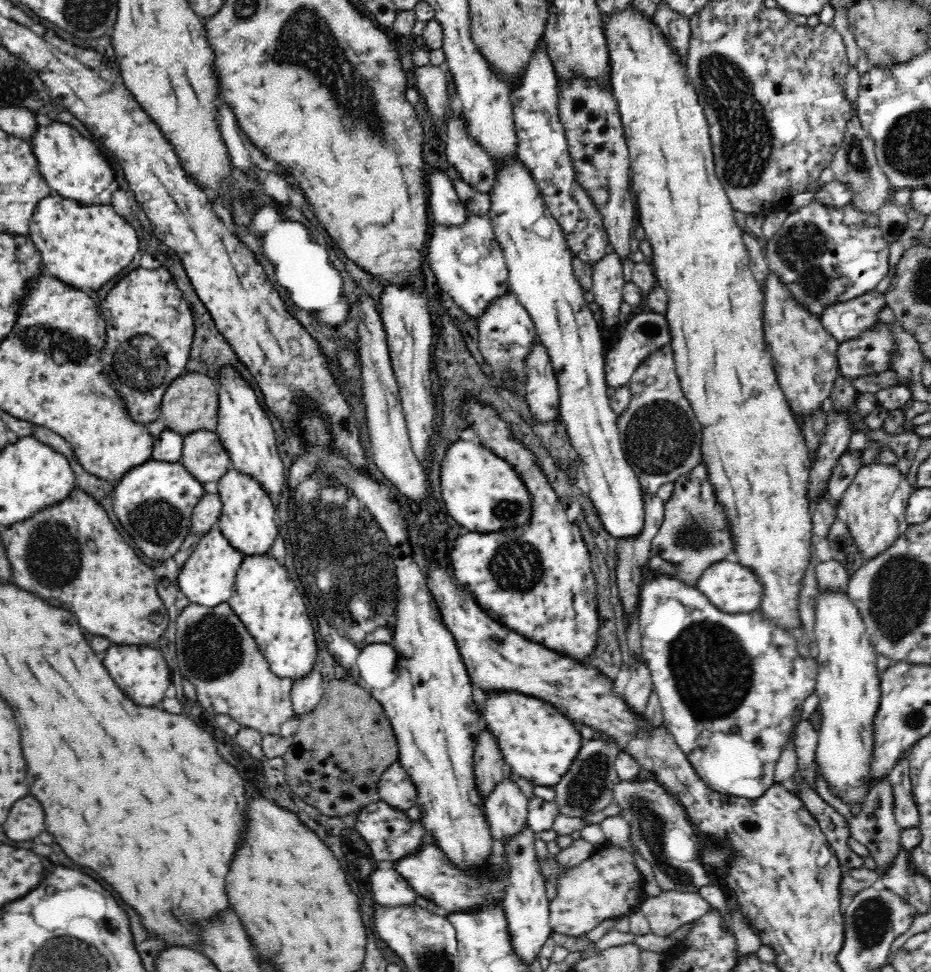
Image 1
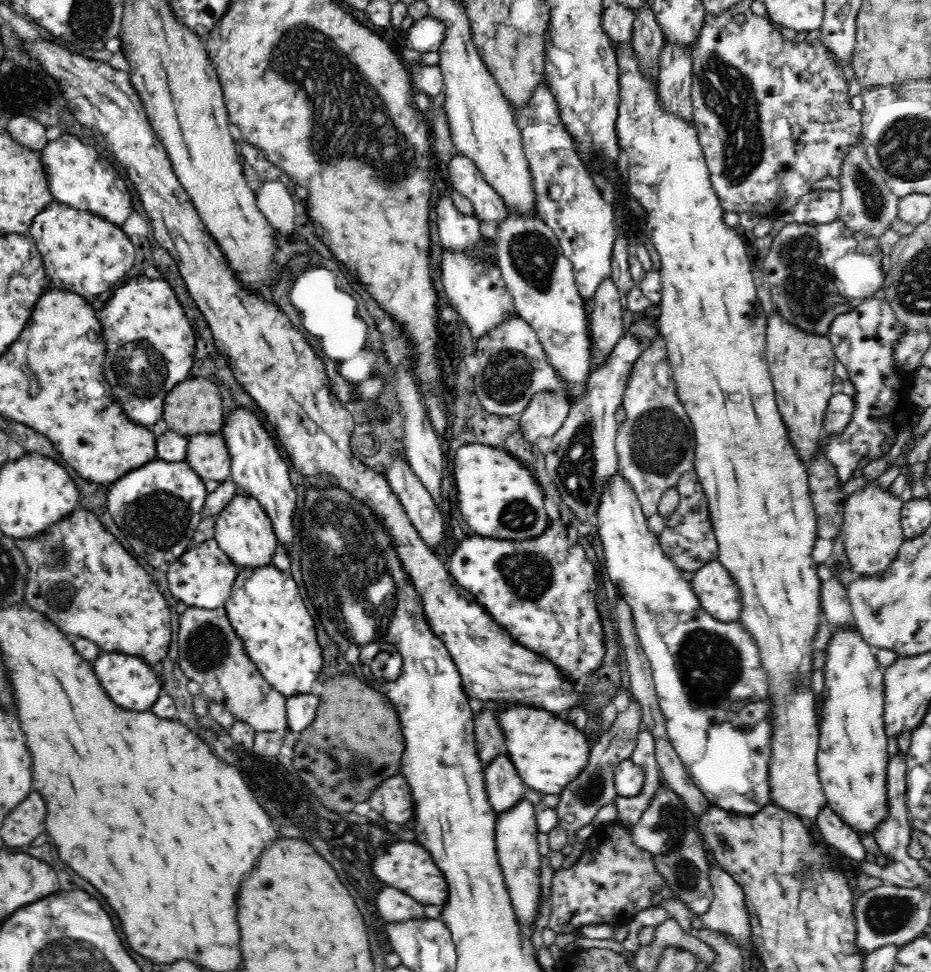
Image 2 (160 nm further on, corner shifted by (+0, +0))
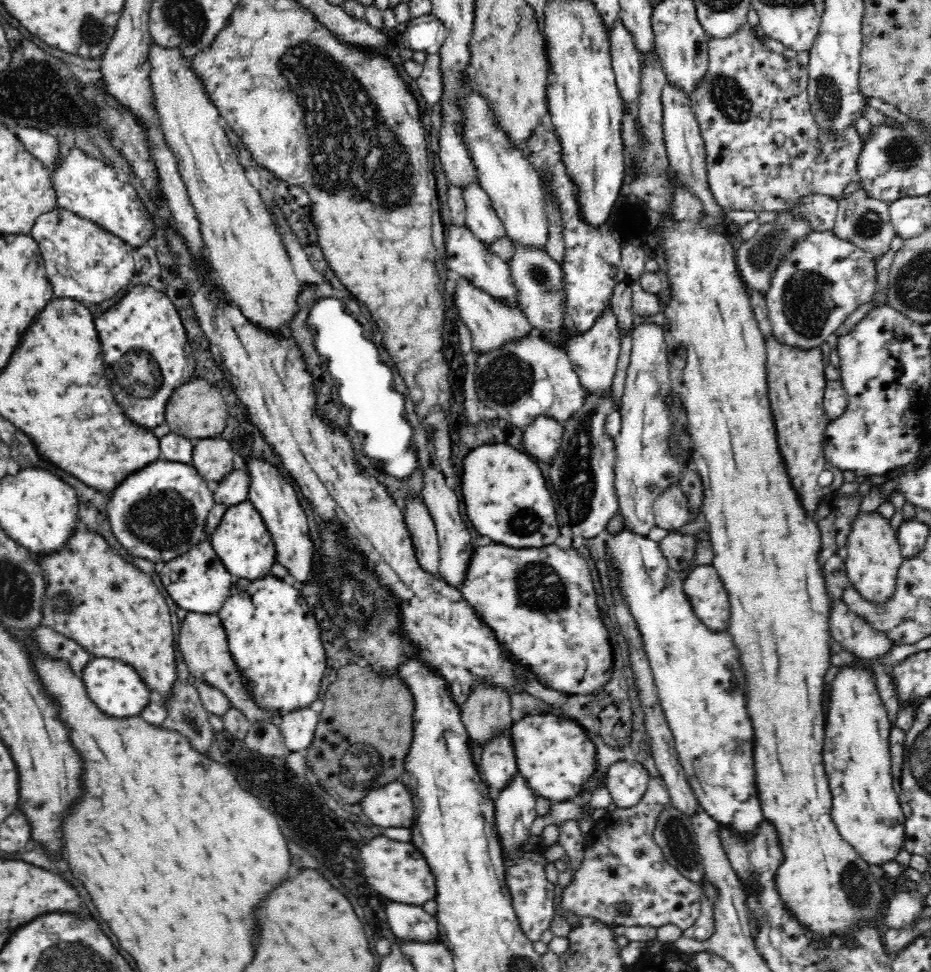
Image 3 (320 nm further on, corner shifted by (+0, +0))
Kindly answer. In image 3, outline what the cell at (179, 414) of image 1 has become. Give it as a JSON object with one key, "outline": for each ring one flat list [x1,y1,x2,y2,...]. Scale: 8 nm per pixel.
{"outline":[[192,380,192,382,180,386,172,394,172,398,166,406,166,422,168,422,170,430,176,434,182,434,186,438,214,438,214,436,218,436,224,430,226,416,228,416,224,396,218,390,220,390,218,387,206,380]]}

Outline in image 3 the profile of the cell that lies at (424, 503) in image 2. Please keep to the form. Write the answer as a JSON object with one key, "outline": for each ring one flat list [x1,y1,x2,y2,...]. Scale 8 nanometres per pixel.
{"outline":[[410,500,406,502,406,524,416,551,416,560,418,565,432,577,438,577,440,545,438,544,438,535,436,527,428,508,422,502]]}

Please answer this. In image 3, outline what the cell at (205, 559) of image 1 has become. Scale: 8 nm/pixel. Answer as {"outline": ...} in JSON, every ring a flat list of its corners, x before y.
{"outline":[[206,540,193,546,186,554,166,562,164,569,160,572,160,578,166,590,174,590,168,594,174,598,174,602,180,608,188,612,216,614,222,608,224,598,230,594,230,588,232,588,230,578,234,576,230,576,230,571,226,570,210,541]]}

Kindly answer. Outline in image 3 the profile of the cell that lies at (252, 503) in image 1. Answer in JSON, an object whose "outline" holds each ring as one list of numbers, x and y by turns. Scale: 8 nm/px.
{"outline":[[249,501,239,502,228,507,220,524,209,532,208,540,226,570,234,578,258,580,271,574,272,567,277,562,276,549,264,519]]}

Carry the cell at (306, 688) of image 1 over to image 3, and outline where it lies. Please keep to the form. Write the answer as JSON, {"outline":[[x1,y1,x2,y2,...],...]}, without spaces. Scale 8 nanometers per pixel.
{"outline":[[304,708,292,714,286,714,277,721,282,733,282,741,289,753,303,754,312,746,318,720,320,720,318,712,314,712,312,708]]}

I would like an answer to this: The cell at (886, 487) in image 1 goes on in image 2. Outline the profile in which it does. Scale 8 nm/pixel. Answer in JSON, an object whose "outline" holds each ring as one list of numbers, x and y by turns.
{"outline":[[871,480,866,488,852,493,845,502,843,512,842,532,844,532,846,538,844,542,846,556,850,561,850,568,858,576,862,577,881,575,896,558,902,543,905,541,901,527,902,501,898,498,893,498,889,491,875,488,873,482,874,480]]}

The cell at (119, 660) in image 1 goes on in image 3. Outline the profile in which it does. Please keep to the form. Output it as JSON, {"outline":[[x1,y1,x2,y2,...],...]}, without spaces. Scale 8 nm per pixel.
{"outline":[[92,658,84,666,82,672,84,672,82,680,84,680,84,686,88,690,88,696,108,716,114,716,114,718,136,716,136,714,140,714,144,710,144,706,150,700,150,690,146,690,144,682,140,680,140,676,136,674,136,671,128,663,123,663,113,658,96,658,96,660]]}

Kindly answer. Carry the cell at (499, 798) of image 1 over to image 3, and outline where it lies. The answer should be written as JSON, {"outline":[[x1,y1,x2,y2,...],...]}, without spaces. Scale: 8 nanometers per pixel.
{"outline":[[506,733,494,734,481,754,481,774,485,783,502,790,518,772,512,738]]}

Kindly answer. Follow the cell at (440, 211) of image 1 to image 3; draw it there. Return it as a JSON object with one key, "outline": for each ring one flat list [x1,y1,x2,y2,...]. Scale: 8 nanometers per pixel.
{"outline":[[451,225,450,230,445,231,445,250,449,269,457,272,460,277,472,283,474,287,486,292,486,295,502,301,504,305,508,305,512,309,521,311,517,289,514,287,514,283,512,283,510,264,489,250,482,241,478,241,471,230,466,228,466,226,458,228,456,225]]}

